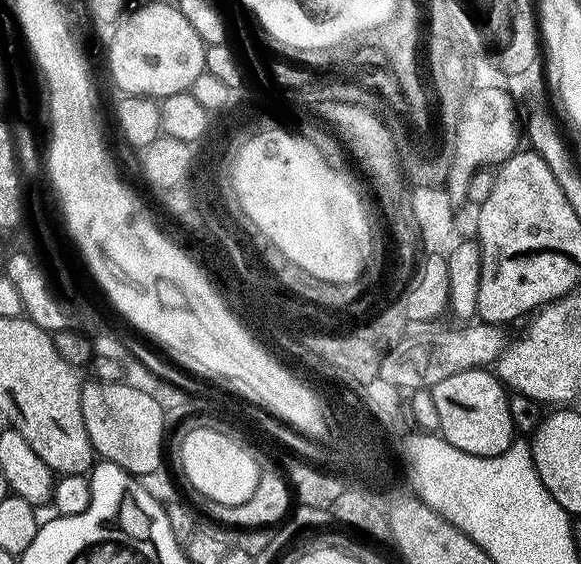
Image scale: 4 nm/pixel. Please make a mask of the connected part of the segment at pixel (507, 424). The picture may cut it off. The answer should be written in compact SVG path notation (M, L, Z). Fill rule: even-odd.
M472 367L463 373L451 373L451 377L443 377L443 381L431 390L435 413L439 417L439 434L455 445L455 449L463 449L463 453L471 453L475 457L495 457L514 443L510 396L505 384L492 370Z

